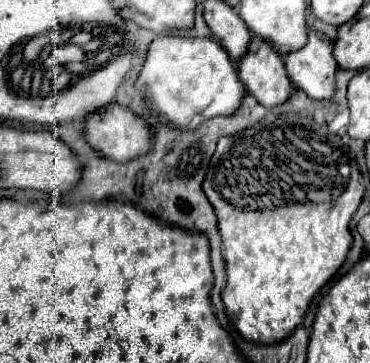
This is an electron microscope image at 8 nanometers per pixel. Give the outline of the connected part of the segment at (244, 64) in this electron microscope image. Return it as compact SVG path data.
M260 37L252 39L246 57L240 59L238 75L248 93L254 95L264 107L282 105L294 93L294 85L288 79L282 57Z

